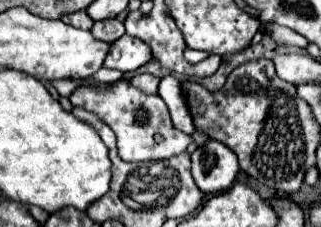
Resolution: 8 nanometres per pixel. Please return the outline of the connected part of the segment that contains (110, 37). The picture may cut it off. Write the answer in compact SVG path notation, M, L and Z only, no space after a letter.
M111 18L111 20L101 20L101 22L95 22L91 32L103 40L103 42L115 42L117 38L121 38L125 34L125 26L123 22L119 22L117 18Z

